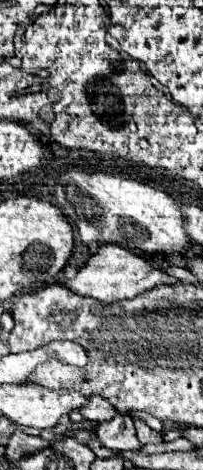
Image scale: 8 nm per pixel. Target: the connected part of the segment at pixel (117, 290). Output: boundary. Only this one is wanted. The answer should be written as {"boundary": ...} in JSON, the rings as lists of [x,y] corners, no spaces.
{"boundary":[[[116,244],[100,246],[98,252],[78,270],[78,274],[72,280],[66,280],[62,274],[58,274],[58,280],[64,286],[68,286],[70,290],[74,290],[76,294],[90,296],[90,298],[96,298],[96,300],[106,302],[106,304],[126,300],[126,298],[134,298],[134,296],[148,292],[148,290],[152,290],[160,284],[168,284],[168,286],[178,284],[178,280],[174,276],[152,266],[146,258],[132,254],[132,252],[128,252],[128,250],[124,250],[122,246],[116,246]]]}

